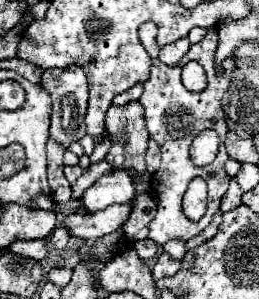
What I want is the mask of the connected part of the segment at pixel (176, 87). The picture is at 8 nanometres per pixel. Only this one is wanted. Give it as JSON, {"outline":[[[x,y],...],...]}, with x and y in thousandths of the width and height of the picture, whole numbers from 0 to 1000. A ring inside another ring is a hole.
{"outline":[[[803,94],[803,114],[772,140],[741,147],[734,167],[726,167],[726,207],[757,201],[795,234],[795,254],[803,254],[795,301],[780,301],[780,308],[726,308],[710,294],[703,268],[695,268],[703,214],[649,221],[649,214],[618,207],[610,194],[595,194],[579,254],[556,274],[556,308],[541,321],[541,348],[556,355],[564,428],[579,441],[579,462],[595,462],[610,475],[618,502],[625,502],[625,548],[618,548],[610,575],[587,582],[587,642],[595,642],[595,656],[610,669],[610,709],[602,709],[595,736],[579,742],[579,783],[571,783],[571,796],[610,809],[618,823],[633,809],[649,809],[656,796],[726,803],[726,796],[764,789],[811,749],[826,709],[849,696],[857,656],[880,635],[880,602],[888,595],[880,595],[880,582],[865,569],[865,542],[880,535],[865,475],[849,475],[849,502],[834,515],[826,542],[788,555],[788,562],[734,555],[734,522],[726,522],[734,475],[749,468],[749,455],[764,441],[780,441],[795,428],[819,428],[819,435],[842,441],[849,462],[873,462],[873,448],[880,448],[880,421],[865,408],[865,368],[857,368],[857,321],[873,314],[873,301],[880,301],[880,288],[888,288],[888,274],[903,261],[911,201],[873,194],[865,201],[873,247],[857,261],[842,261],[834,241],[826,241],[826,167],[834,167],[834,147],[842,147],[834,94]],[[757,589],[788,595],[795,615],[803,615],[803,696],[795,696],[795,716],[780,722],[772,742],[726,736],[710,702],[703,702],[703,656],[710,656],[710,642],[726,629],[726,609],[741,595],[757,595]]]}

